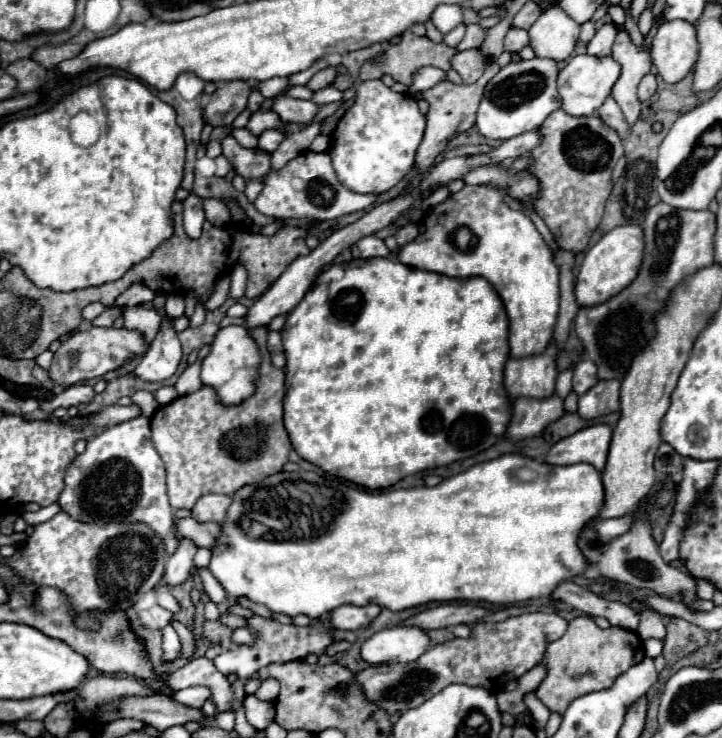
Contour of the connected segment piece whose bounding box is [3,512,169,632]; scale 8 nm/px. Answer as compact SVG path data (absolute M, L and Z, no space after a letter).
M59 512L49 522L35 526L29 540L17 546L17 552L3 558L25 584L59 588L75 610L73 624L85 632L97 632L99 614L129 610L149 590L153 590L165 572L169 554L161 536L155 536L147 524L83 524Z

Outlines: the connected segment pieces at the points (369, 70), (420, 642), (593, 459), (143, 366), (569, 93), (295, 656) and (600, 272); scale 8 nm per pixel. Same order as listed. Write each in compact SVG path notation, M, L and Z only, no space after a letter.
M405 32L403 40L395 46L389 46L379 62L363 64L359 80L381 78L383 74L391 74L395 82L403 82L403 78L411 78L411 74L415 74L415 68L451 66L451 58L455 54L457 48L435 44L425 36Z
M391 626L375 632L361 646L361 658L367 664L411 662L417 660L429 646L429 636L419 628Z
M595 424L559 440L545 456L547 464L577 464L587 462L599 472L605 468L607 452L611 442L611 428Z
M163 320L163 328L149 346L149 350L137 360L133 368L133 376L145 382L163 382L173 376L183 358L181 344L177 340L177 332L171 326L171 320Z
M589 54L571 58L569 64L563 70L559 70L559 76L557 76L557 90L559 90L559 98L561 98L561 108L571 116L593 114L603 104L603 100L611 94L611 88L619 78L619 70L621 68L613 58L595 58Z
M253 616L247 620L247 628L253 632L255 636L255 646L247 648L247 646L239 646L237 650L229 650L219 654L213 662L217 666L217 670L225 676L229 674L237 674L239 678L251 678L257 670L265 668L271 662L289 662L289 660L303 660L307 654L321 654L323 648L333 642L327 636L329 624L325 622L323 626L283 626L277 620L265 620L261 616Z
M619 226L607 232L593 248L585 252L581 262L577 282L575 282L575 298L579 306L595 306L607 302L611 296L619 294L625 286L633 282L637 276L639 264L643 256L643 230L641 226Z

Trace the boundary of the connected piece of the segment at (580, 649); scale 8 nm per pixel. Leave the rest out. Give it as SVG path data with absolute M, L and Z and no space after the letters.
M591 616L573 618L567 626L567 632L559 640L547 642L547 652L545 652L545 658L541 660L541 666L545 666L547 676L537 686L535 696L549 708L549 712L563 714L571 702L569 698L579 696L575 692L575 686L573 686L573 694L565 692L565 678L575 680L585 674L591 674L595 678L595 690L609 688L619 674L627 672L631 666L639 664L643 658L645 658L643 640L639 640L635 632L625 630L625 628L615 628L615 626L603 630L595 624Z

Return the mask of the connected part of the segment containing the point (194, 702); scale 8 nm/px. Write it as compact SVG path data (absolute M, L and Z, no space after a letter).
M191 686L191 688L175 692L173 698L177 702L181 702L181 704L187 704L187 706L193 706L193 708L201 708L203 702L207 698L211 698L211 690L207 686Z

